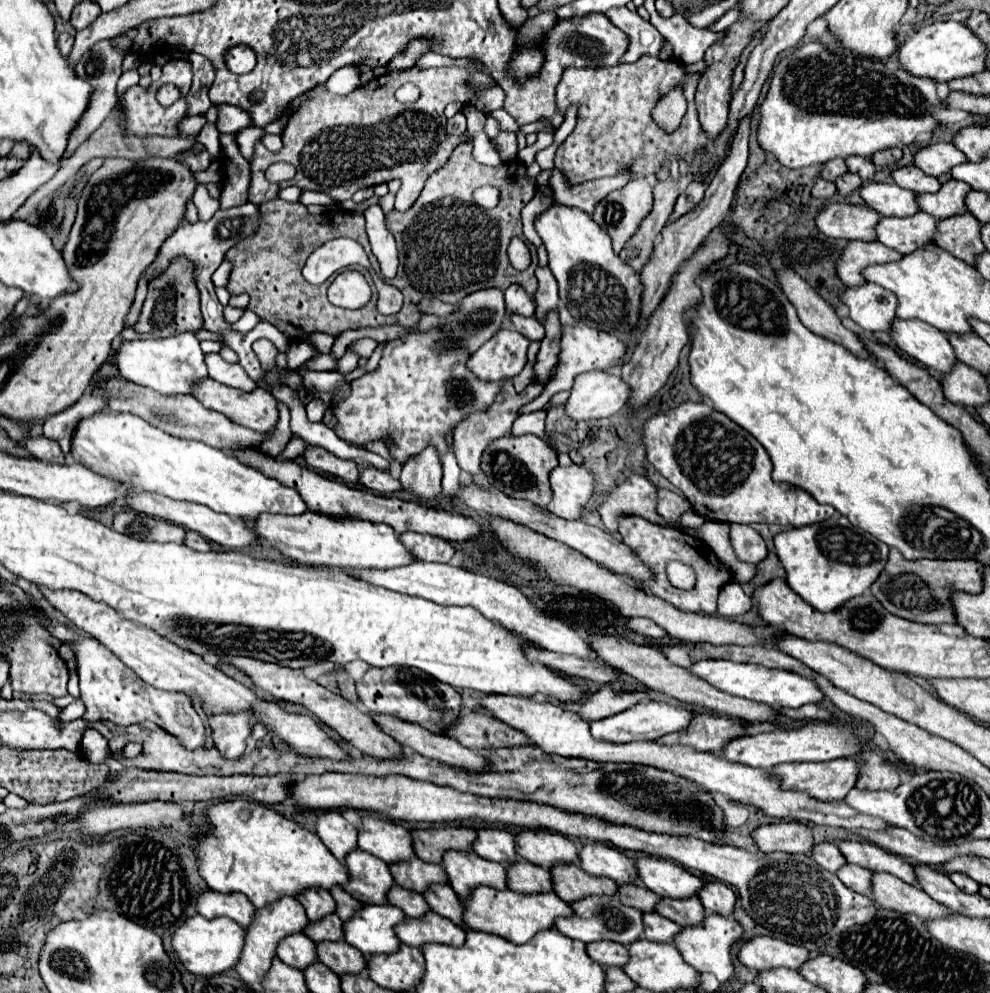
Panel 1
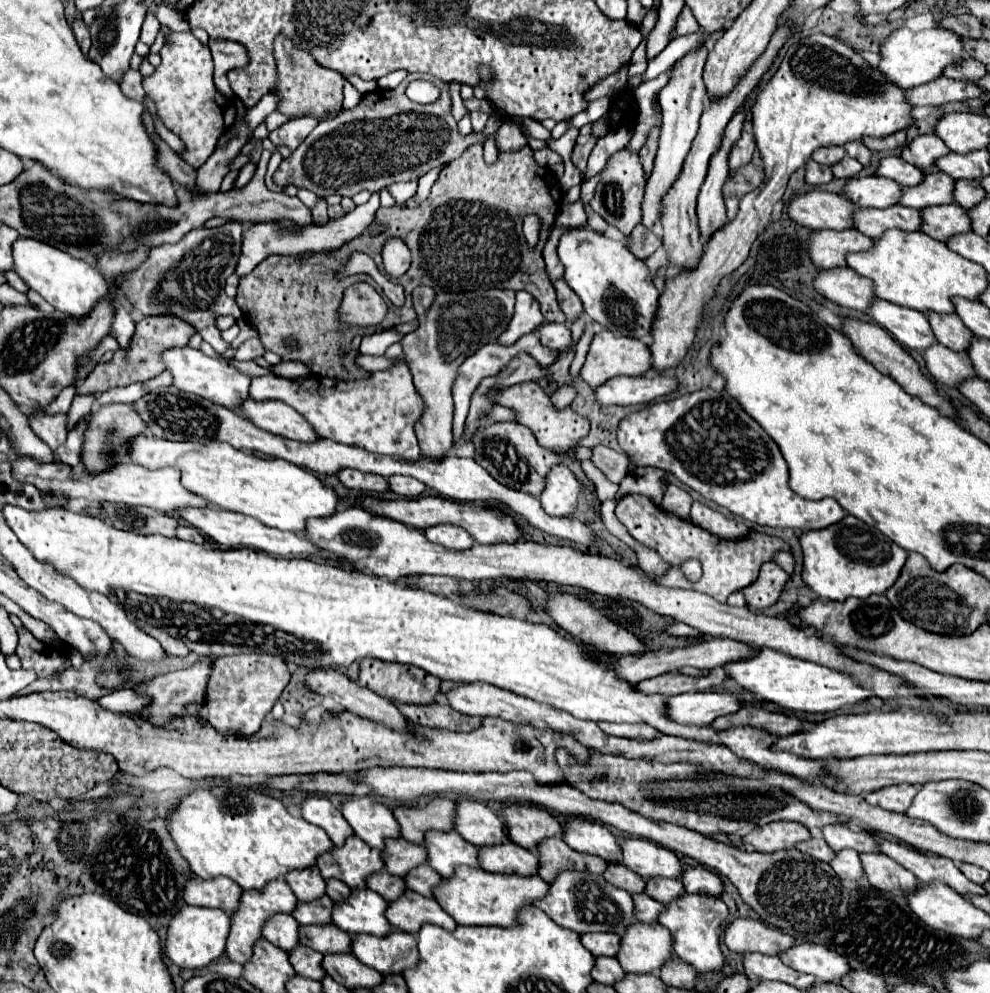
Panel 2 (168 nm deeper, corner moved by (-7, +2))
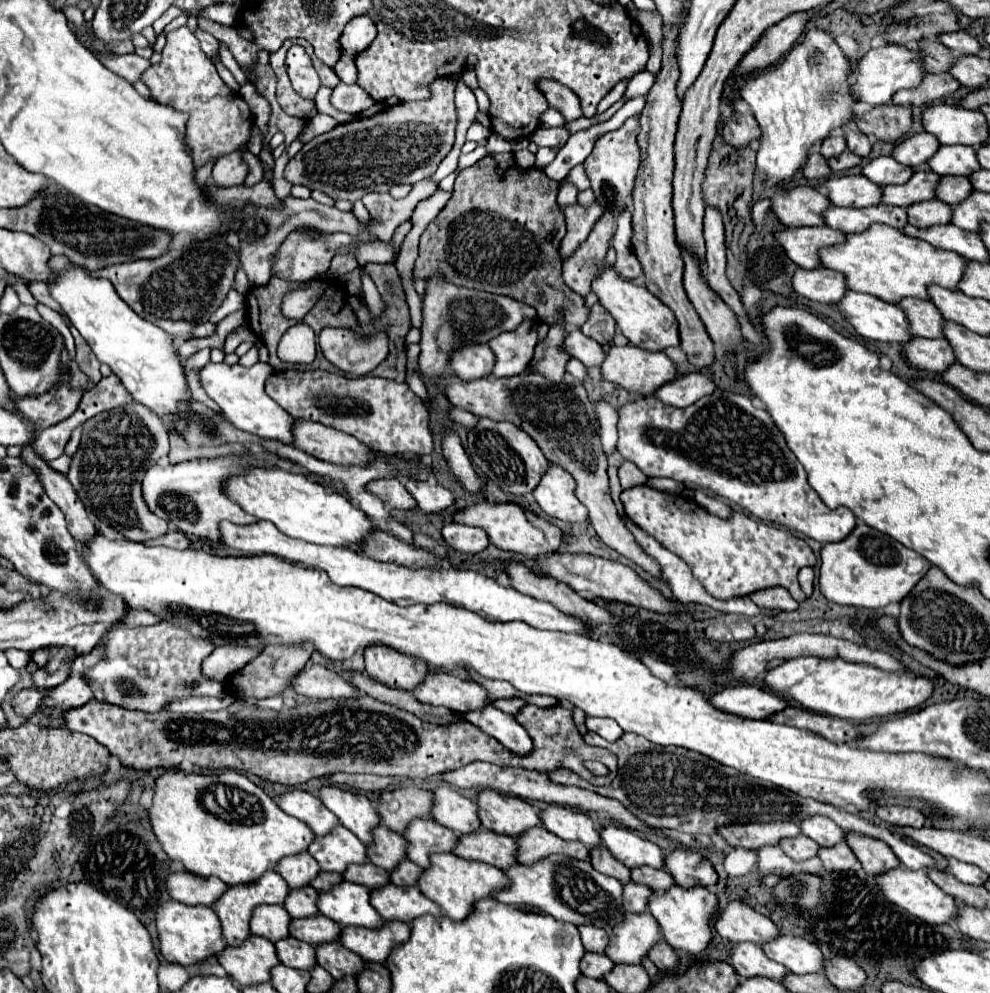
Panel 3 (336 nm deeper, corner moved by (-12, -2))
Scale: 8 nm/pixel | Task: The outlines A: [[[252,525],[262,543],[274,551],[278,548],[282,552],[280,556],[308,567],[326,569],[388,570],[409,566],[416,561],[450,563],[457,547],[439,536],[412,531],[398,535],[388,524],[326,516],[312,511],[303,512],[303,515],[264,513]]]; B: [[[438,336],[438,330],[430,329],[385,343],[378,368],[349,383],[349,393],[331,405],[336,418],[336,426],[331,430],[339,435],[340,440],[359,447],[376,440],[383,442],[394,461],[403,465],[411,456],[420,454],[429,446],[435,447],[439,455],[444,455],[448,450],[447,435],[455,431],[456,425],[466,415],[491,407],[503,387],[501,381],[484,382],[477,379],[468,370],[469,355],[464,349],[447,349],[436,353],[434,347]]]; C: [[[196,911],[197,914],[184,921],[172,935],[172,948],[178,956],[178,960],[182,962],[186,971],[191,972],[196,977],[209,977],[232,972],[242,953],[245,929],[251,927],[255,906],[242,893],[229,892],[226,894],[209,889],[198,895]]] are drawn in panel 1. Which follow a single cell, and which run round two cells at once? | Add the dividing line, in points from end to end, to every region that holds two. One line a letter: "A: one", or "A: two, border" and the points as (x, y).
A: two, border (400, 535), (399, 539), (417, 560)
B: one
C: two, border (197, 913), (208, 918), (226, 915), (235, 920), (244, 929)

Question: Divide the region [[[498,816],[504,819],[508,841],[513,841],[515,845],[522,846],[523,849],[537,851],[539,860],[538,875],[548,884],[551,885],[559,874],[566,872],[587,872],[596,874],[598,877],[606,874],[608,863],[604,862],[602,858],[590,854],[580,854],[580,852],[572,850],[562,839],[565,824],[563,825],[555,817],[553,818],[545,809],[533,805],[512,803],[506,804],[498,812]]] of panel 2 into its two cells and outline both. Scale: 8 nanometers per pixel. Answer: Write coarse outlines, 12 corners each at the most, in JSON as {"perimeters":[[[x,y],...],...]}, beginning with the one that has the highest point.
{"perimeters":[[[506,804],[508,841],[537,851],[564,827],[545,809]],[[562,837],[538,846],[538,875],[550,885],[561,873],[602,877],[602,858],[572,850]]]}

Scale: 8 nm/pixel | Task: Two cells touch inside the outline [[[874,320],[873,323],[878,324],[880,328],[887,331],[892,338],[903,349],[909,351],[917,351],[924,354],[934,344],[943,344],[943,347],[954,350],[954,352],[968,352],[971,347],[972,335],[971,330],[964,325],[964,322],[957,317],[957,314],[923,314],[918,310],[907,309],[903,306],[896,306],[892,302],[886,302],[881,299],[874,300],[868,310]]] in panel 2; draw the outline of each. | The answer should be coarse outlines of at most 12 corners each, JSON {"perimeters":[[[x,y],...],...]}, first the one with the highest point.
{"perimeters":[[[877,299],[868,314],[908,352],[938,344],[926,314]],[[927,313],[939,344],[968,352],[974,335],[956,313]]]}

